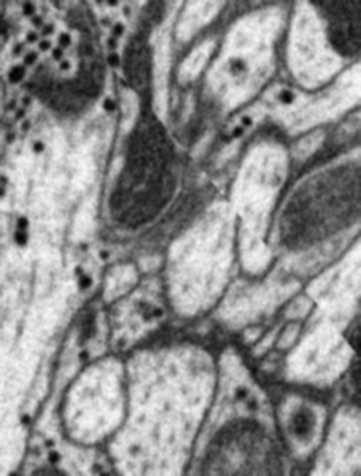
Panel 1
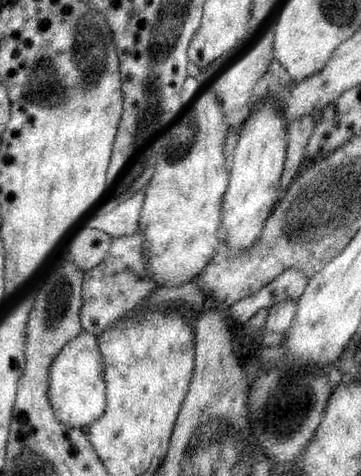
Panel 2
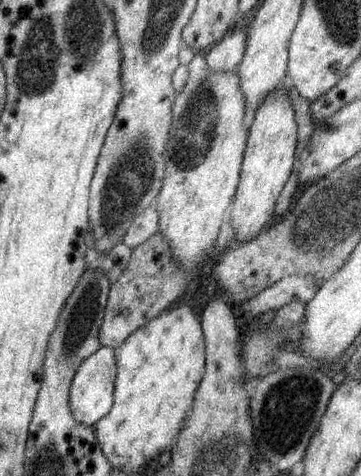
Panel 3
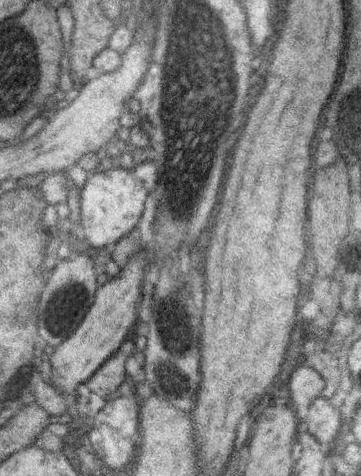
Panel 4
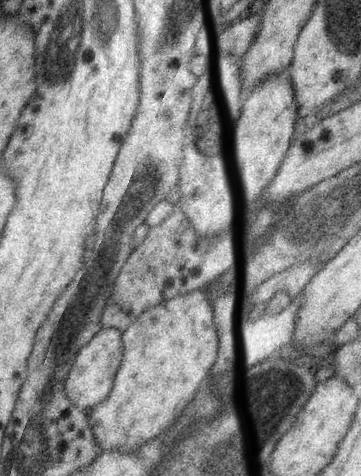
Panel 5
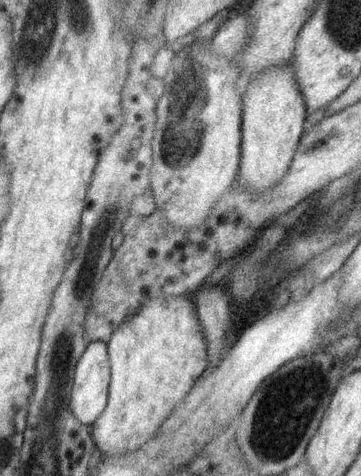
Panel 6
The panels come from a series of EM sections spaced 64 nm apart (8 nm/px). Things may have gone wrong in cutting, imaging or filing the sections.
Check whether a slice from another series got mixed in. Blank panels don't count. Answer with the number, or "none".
4

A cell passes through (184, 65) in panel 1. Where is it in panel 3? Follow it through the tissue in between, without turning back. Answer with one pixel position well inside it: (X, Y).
(225, 56)

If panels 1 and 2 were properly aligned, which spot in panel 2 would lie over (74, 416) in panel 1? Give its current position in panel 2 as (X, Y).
(58, 399)

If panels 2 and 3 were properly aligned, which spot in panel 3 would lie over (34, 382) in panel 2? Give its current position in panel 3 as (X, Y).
(56, 393)

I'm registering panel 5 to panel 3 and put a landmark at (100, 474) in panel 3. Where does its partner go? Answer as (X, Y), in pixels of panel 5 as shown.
(90, 461)

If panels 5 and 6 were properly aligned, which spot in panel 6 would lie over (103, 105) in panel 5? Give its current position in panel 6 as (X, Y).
(82, 105)

